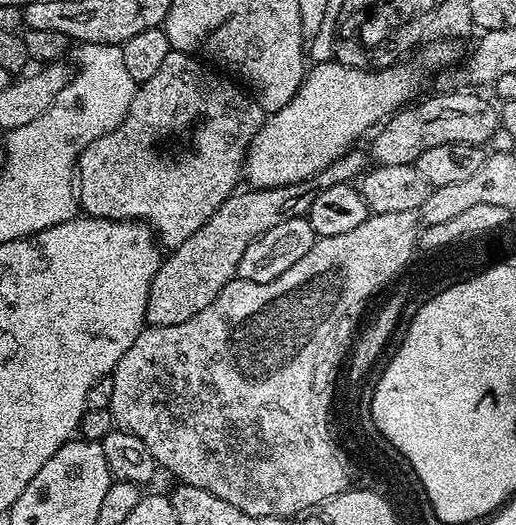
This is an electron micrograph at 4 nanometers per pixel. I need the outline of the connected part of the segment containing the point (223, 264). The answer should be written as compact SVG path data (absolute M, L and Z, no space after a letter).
M358 146L351 148L336 158L336 162L324 166L322 172L309 176L307 180L275 188L251 187L246 190L250 192L235 191L214 211L212 218L208 218L208 222L196 230L196 234L173 249L158 265L156 278L152 278L152 286L148 290L146 324L176 326L176 322L188 322L192 314L204 310L228 286L230 280L237 277L244 250L248 250L250 243L260 233L272 230L272 226L280 226L280 222L293 216L306 216L320 190L357 181L367 171L368 156L360 149Z

